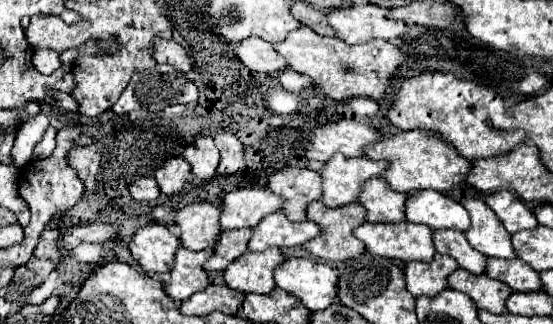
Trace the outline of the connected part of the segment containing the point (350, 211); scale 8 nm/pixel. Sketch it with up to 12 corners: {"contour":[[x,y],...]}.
{"contour":[[320,200],[306,218],[322,228],[302,248],[322,262],[364,252],[352,230],[364,224],[358,202],[326,208]]}

